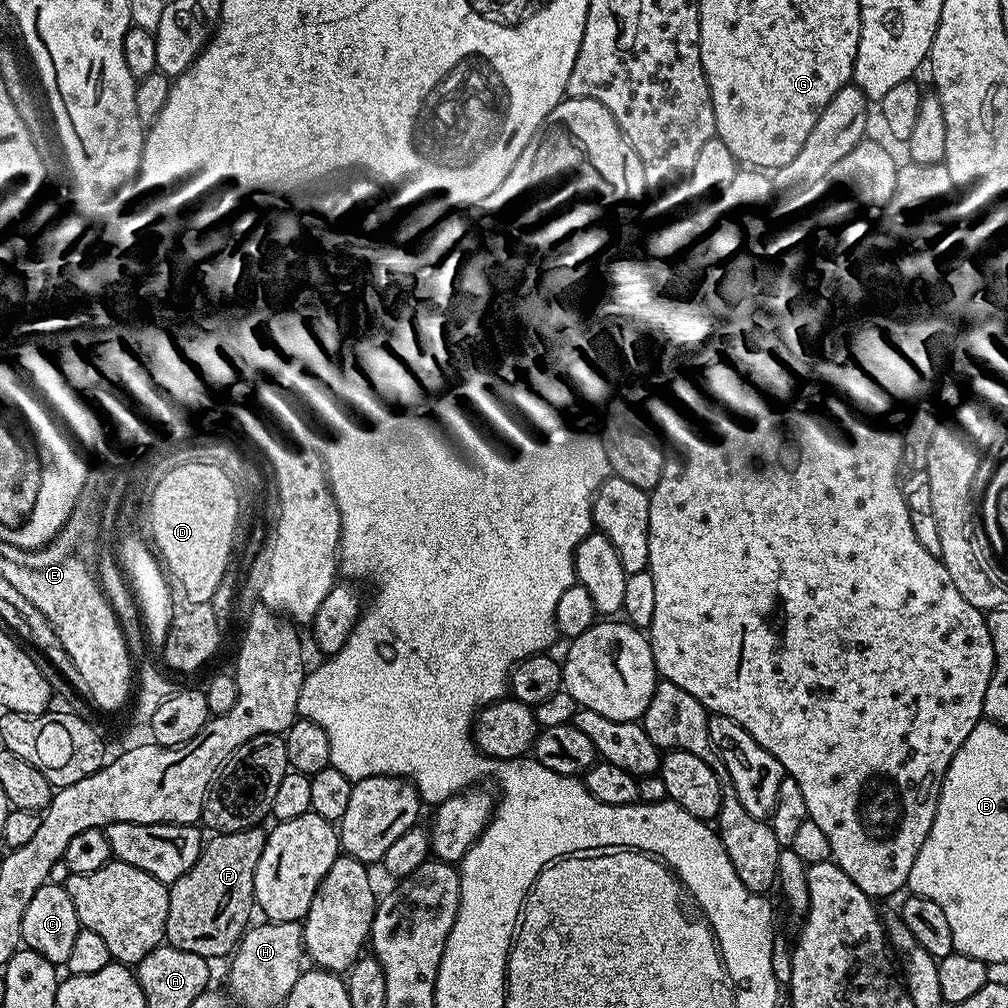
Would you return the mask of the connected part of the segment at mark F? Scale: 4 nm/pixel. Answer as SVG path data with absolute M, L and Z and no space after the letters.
M257 826L238 830L237 832L221 832L211 837L213 840L200 849L198 862L175 880L168 890L168 913L166 914L166 930L164 938L167 943L178 950L186 950L190 954L227 957L240 943L253 919L254 913L254 874L258 870L258 858L262 858L262 850L268 841L265 829Z

